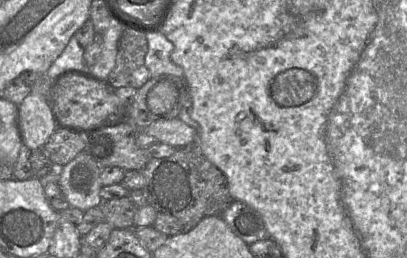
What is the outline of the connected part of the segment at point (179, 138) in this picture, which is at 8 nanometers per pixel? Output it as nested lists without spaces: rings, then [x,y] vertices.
[[[178,117],[156,121],[138,131],[145,131],[160,143],[174,148],[186,146],[197,140],[197,131]]]

